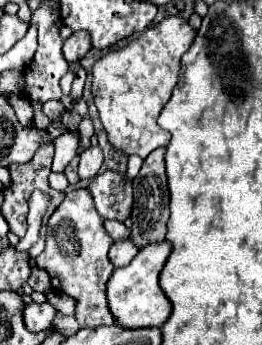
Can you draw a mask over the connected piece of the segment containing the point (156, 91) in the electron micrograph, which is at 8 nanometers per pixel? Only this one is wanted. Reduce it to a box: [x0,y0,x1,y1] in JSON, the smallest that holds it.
[92,17,196,159]

